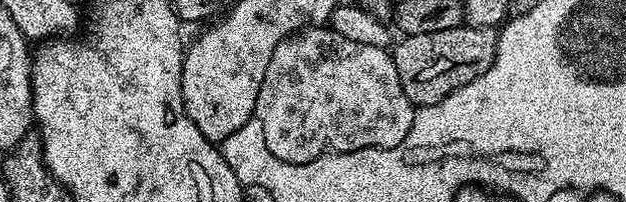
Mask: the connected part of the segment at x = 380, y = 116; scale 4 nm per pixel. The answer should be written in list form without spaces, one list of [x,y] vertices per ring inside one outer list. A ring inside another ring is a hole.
[[[321,24],[284,38],[274,48],[254,117],[262,124],[266,148],[278,160],[306,164],[327,154],[394,148],[406,140],[415,115],[388,50],[346,40]]]

